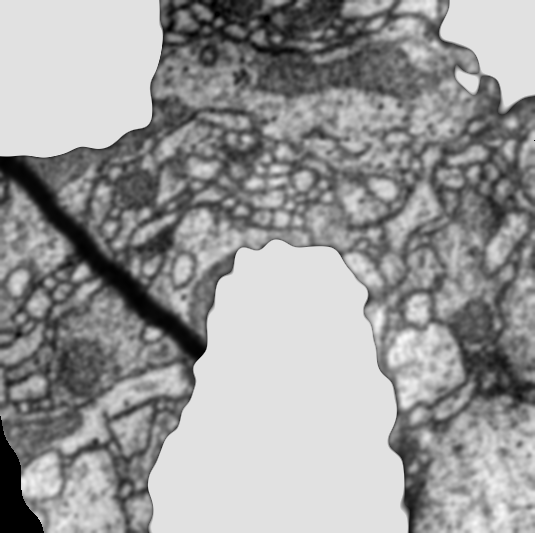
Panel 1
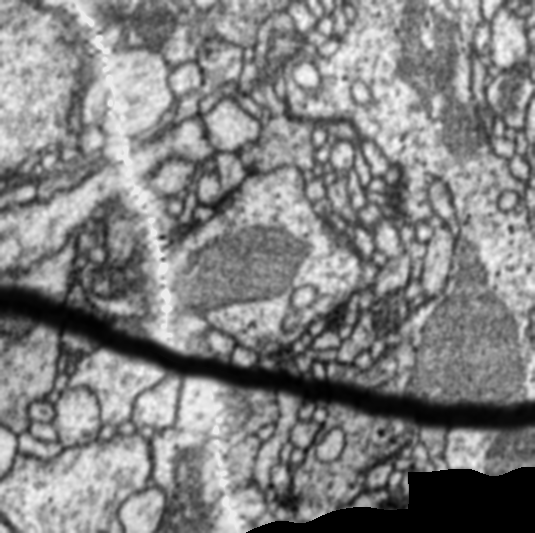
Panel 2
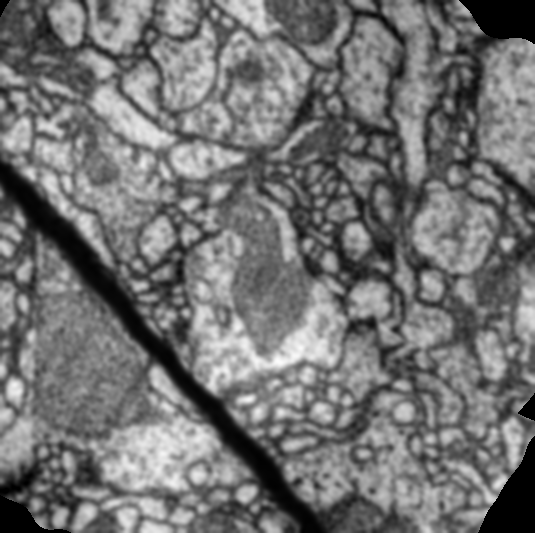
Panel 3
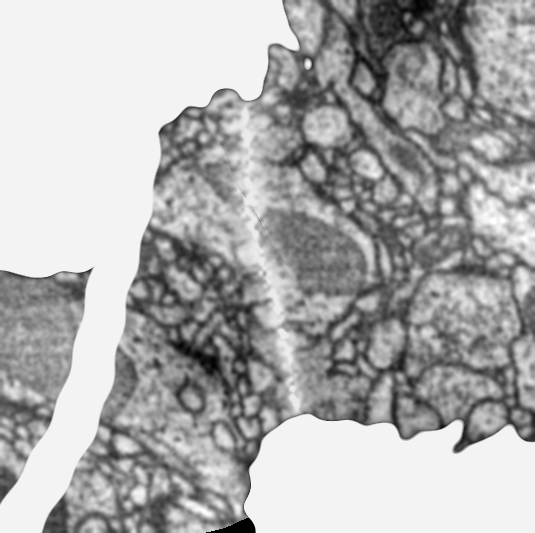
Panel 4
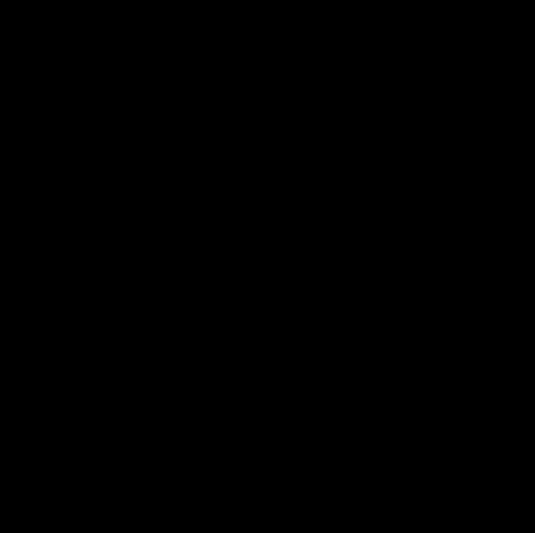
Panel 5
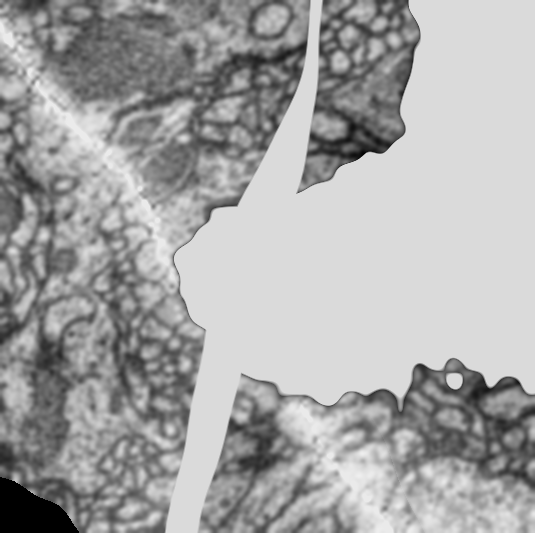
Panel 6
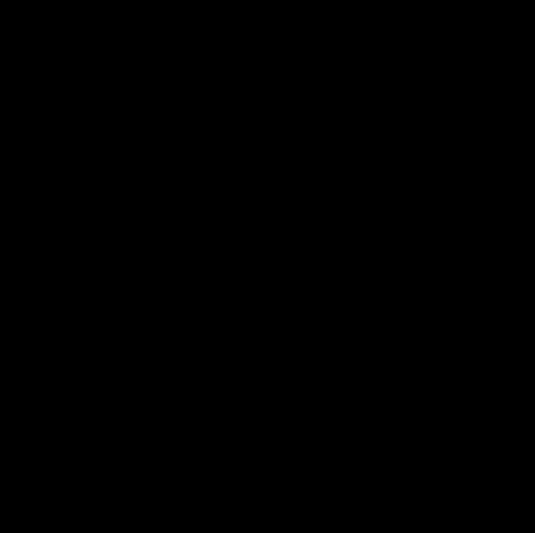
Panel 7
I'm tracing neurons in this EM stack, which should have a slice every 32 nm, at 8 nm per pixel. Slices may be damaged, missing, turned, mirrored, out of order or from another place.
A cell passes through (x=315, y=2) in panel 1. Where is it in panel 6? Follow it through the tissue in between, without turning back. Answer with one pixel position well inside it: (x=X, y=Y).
(x=0, y=267)

